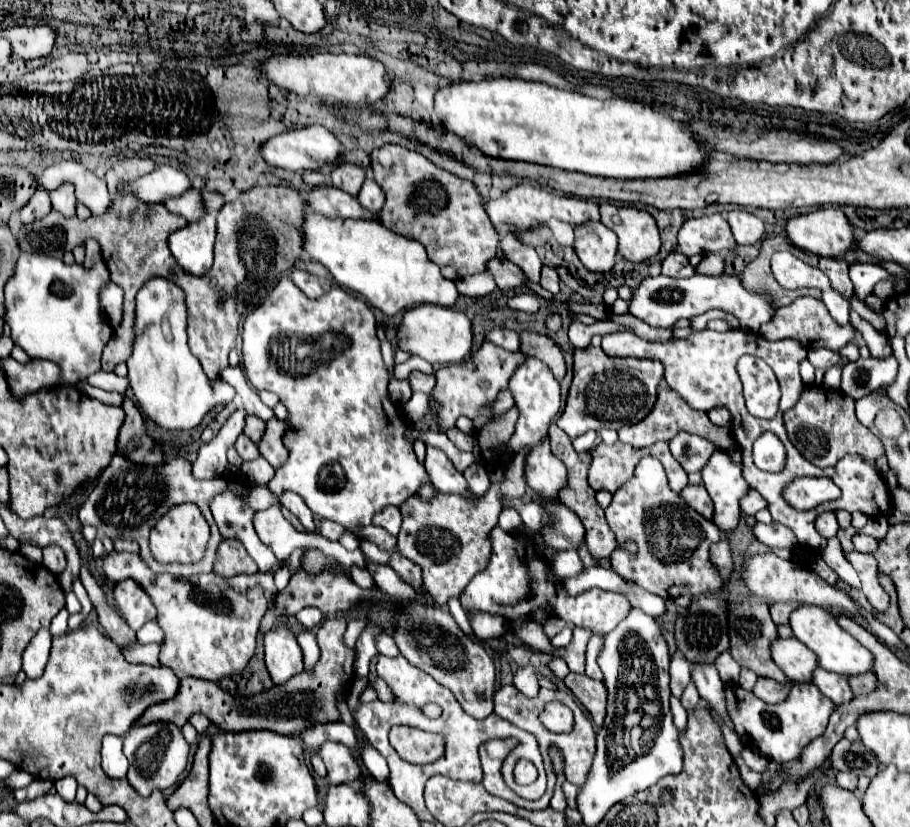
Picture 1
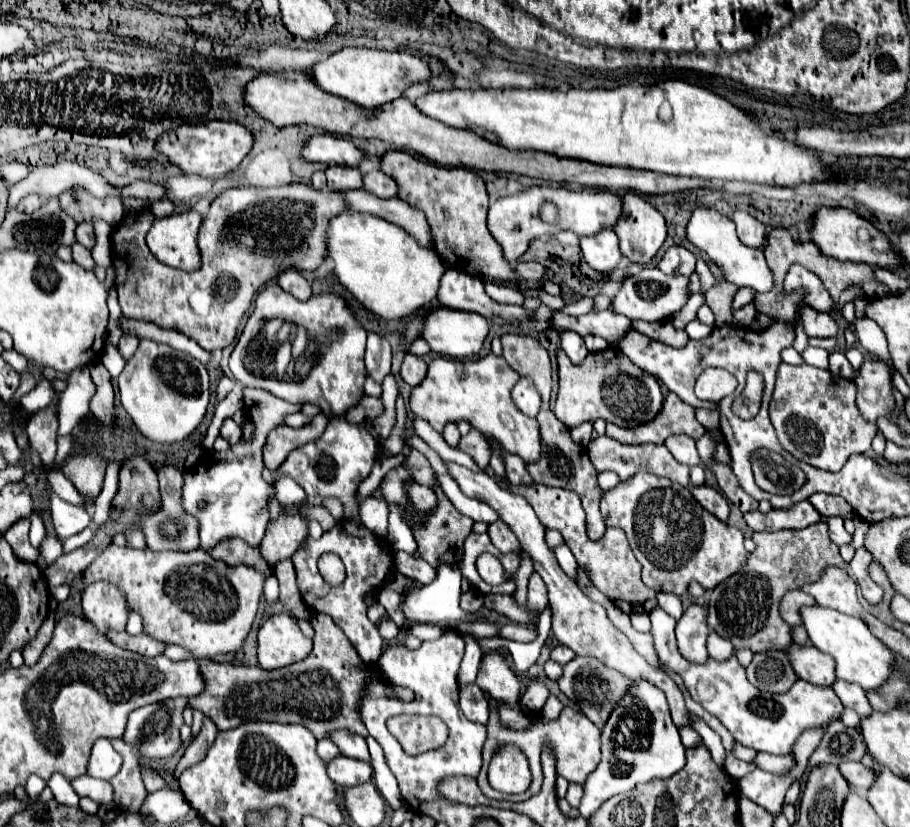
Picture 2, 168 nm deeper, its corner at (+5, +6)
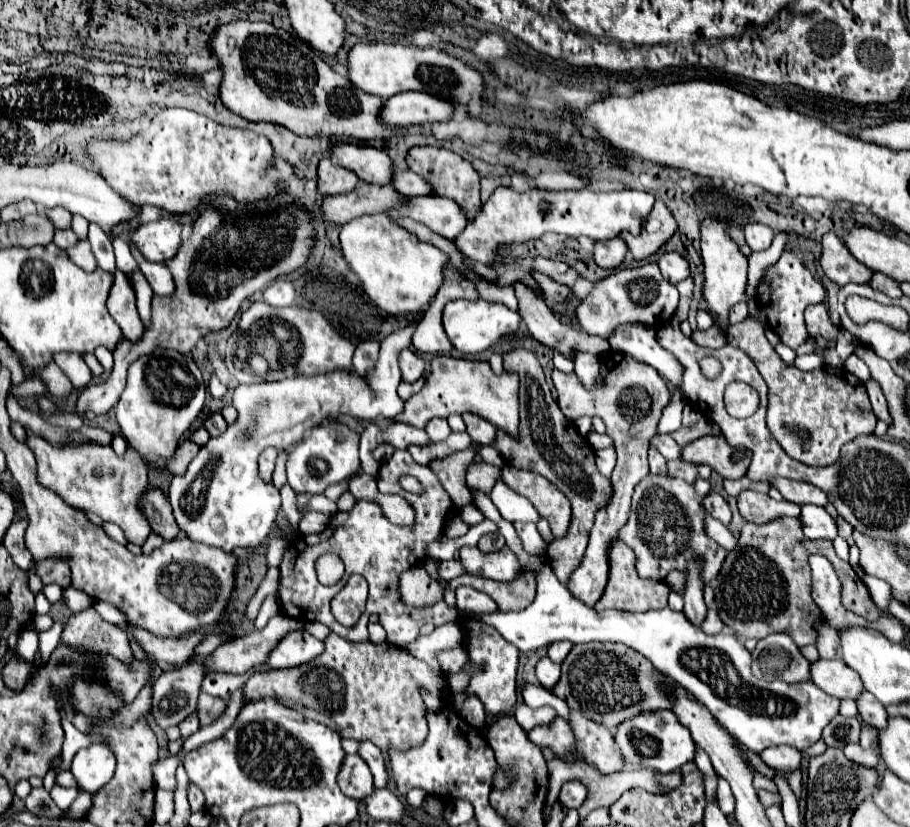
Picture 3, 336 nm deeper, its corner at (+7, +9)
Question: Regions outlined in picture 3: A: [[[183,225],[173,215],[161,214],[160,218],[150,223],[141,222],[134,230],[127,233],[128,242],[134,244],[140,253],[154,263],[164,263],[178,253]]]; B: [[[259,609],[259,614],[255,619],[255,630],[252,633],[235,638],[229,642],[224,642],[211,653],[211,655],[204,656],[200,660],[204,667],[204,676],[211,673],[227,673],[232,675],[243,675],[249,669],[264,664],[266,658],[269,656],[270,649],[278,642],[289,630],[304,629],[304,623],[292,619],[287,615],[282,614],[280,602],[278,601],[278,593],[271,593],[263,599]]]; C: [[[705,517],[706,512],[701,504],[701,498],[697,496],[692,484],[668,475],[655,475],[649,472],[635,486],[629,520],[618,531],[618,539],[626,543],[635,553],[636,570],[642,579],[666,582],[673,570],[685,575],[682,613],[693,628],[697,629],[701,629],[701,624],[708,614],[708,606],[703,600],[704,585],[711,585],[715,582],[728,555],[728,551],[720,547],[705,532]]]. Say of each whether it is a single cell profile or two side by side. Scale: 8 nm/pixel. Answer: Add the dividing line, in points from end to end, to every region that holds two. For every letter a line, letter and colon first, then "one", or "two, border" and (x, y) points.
A: one
B: two, border (281, 614), (273, 616), (262, 627), (255, 630)
C: two, border (685, 575), (687, 564), (694, 557), (699, 557), (701, 559), (699, 578), (705, 584)

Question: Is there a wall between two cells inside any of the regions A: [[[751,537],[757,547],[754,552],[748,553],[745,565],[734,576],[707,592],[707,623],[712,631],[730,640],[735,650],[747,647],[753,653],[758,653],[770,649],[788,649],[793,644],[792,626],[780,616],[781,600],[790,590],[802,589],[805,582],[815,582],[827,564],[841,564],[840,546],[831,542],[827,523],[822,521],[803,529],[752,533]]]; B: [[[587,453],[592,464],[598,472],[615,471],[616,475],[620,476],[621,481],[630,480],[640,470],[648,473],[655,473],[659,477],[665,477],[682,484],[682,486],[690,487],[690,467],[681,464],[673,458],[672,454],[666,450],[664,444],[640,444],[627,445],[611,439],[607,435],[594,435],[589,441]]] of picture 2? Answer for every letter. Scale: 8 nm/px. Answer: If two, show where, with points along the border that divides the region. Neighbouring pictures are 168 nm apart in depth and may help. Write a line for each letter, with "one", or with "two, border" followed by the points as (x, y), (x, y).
A: one
B: one

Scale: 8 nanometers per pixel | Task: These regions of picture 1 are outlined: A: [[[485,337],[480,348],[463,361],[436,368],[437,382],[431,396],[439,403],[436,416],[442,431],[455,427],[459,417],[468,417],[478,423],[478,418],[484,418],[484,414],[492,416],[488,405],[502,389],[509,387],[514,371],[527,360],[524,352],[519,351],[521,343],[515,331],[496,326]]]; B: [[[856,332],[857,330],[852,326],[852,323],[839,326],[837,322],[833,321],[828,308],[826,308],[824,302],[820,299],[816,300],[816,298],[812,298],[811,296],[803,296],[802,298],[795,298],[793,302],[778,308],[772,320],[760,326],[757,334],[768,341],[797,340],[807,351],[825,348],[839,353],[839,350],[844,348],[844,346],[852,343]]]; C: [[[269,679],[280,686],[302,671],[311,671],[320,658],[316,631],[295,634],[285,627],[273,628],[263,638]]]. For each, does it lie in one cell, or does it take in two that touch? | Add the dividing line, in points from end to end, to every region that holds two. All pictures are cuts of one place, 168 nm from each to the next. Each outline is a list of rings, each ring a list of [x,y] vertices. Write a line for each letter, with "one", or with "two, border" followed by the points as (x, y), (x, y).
A: two, border (485, 341), (491, 341), (495, 345), (510, 351), (518, 351)
B: one
C: two, border (297, 636), (296, 640), (301, 650), (304, 670)

